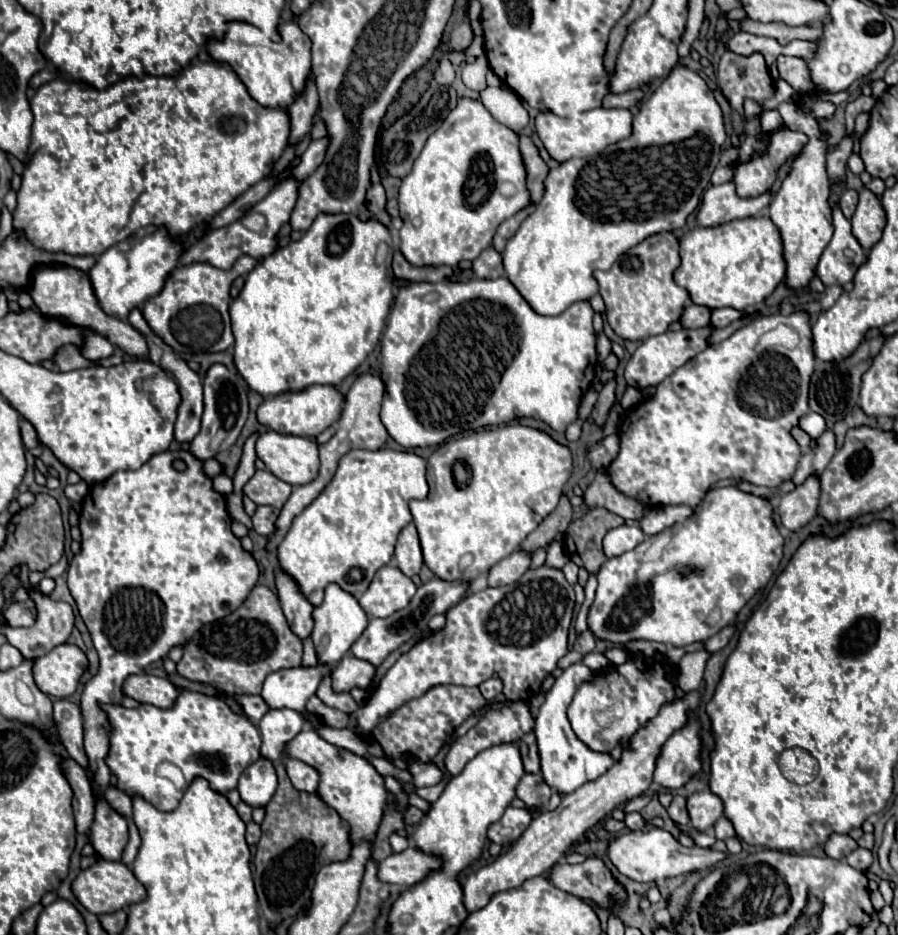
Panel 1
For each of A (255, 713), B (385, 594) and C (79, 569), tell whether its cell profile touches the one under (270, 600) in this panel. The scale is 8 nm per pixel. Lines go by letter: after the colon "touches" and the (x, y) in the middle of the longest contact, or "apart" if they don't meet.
A: touches (247, 694)
B: apart
C: touches (222, 617)

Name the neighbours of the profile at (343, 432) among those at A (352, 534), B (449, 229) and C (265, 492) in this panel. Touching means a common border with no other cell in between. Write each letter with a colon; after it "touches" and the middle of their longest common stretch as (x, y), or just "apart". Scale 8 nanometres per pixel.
A: touches (325, 487)
B: apart
C: touches (287, 498)

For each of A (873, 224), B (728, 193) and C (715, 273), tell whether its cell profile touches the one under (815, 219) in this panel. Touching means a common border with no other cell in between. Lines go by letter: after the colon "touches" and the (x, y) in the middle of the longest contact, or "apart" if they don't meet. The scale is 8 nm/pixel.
A: apart
B: touches (769, 204)
C: touches (782, 243)

